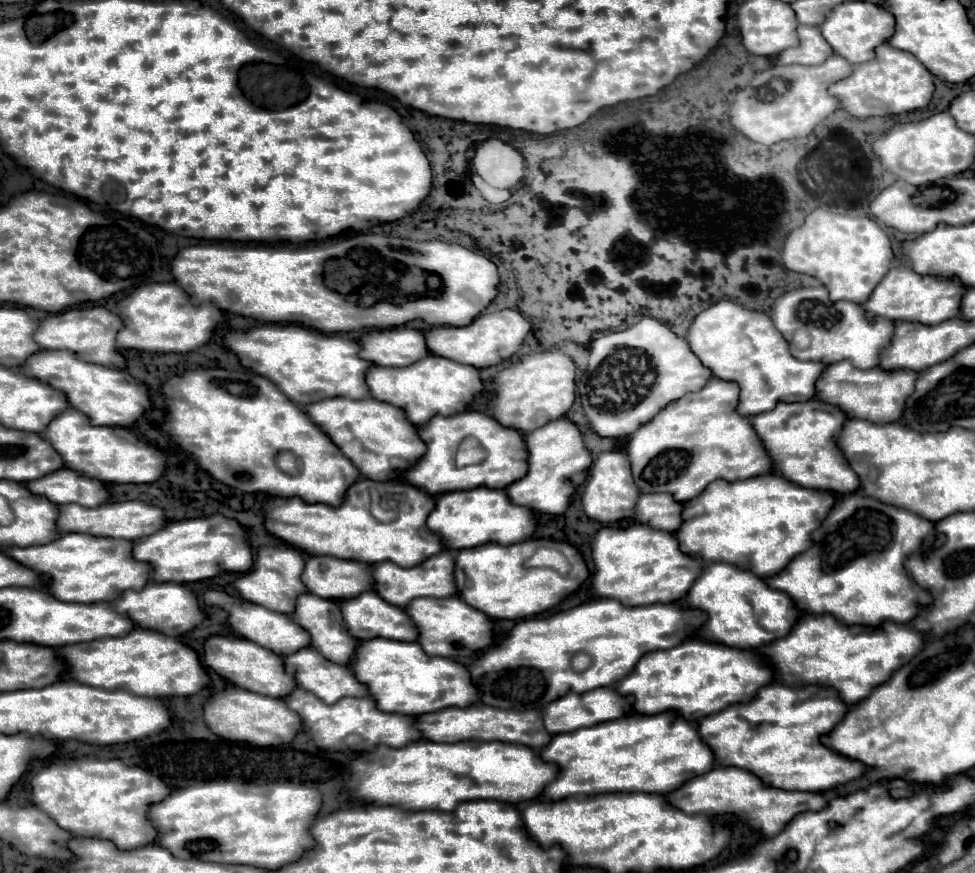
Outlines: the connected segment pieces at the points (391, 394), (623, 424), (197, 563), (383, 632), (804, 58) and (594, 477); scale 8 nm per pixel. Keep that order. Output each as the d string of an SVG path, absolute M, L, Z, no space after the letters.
M428 354L426 358L404 368L370 366L366 370L366 384L372 398L402 408L406 412L406 418L414 426L426 424L426 420L430 420L434 414L452 416L464 412L468 402L482 390L482 382L474 366L458 364L454 360L446 360L434 354Z
M642 318L636 326L620 332L608 332L590 344L590 362L578 384L578 396L584 414L596 434L608 438L624 438L646 420L652 420L654 414L660 412L668 402L682 398L686 392L698 392L710 378L712 372L702 366L694 352L690 352L690 346L684 338L676 336L668 326L654 318Z
M224 516L168 522L156 534L136 540L132 556L138 562L150 564L152 582L178 582L178 584L206 580L216 576L220 570L242 574L250 570L252 560L252 552L246 542L246 532L240 528L236 520L228 520Z
M362 592L356 598L348 598L338 602L342 620L356 640L370 640L370 638L390 638L390 640L416 640L418 632L410 628L410 620L402 608L394 604L386 604L374 592Z
M798 26L796 28L800 44L794 48L786 48L778 54L776 64L802 64L802 66L816 66L822 64L828 56L832 56L830 46L822 40L822 34L816 26Z
M602 452L588 470L588 478L584 482L582 506L584 512L598 522L616 522L622 518L630 518L634 510L634 500L638 498L638 488L634 488L634 480L630 476L630 462L622 452Z

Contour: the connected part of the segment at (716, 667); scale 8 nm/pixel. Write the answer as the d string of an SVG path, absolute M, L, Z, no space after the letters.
M688 638L666 652L648 652L638 660L634 672L614 684L620 696L632 696L632 712L658 714L676 712L688 722L698 722L722 708L738 702L750 702L758 688L774 680L772 668L754 650L738 650L706 640Z

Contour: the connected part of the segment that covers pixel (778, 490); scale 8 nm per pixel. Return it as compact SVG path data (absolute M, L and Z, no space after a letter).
M778 474L756 476L734 484L716 480L700 496L684 504L682 524L674 534L680 550L690 558L734 564L768 578L810 548L810 532L818 528L834 502L836 494L796 486Z

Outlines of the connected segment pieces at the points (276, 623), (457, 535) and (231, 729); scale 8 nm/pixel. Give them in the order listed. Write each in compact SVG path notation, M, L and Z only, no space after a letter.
M206 590L204 592L204 604L224 610L228 614L228 626L234 634L238 634L246 640L252 640L252 642L260 644L262 648L270 648L272 652L276 652L280 656L292 654L300 648L306 648L310 642L310 640L306 640L306 632L302 632L302 628L298 628L298 624L290 624L290 618L286 614L272 612L272 610L262 608L262 606L252 604L252 602L244 602L242 598L230 596L222 590Z
M482 486L474 490L448 492L438 496L426 524L432 532L440 536L442 544L450 550L476 548L488 542L516 544L532 536L536 528L536 520L530 508L518 508L516 504L510 504L510 500L506 500L506 492Z
M228 686L216 692L204 704L202 720L216 736L230 742L248 742L254 746L278 746L278 744L292 742L292 738L302 726L298 714L290 710L282 698L262 696L238 686Z

